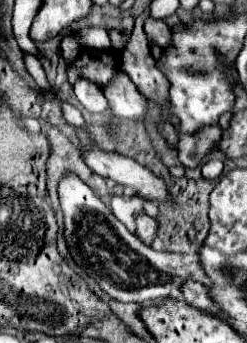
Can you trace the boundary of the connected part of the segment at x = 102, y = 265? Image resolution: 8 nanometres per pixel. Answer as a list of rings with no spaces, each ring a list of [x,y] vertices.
[[[70,172],[58,180],[58,198],[64,214],[64,240],[68,254],[92,280],[96,280],[96,284],[110,298],[148,306],[152,300],[176,296],[180,284],[188,276],[208,286],[198,262],[184,264],[178,254],[168,250],[154,250],[142,242],[112,214],[112,210],[94,194],[86,182],[80,180],[78,174]]]

